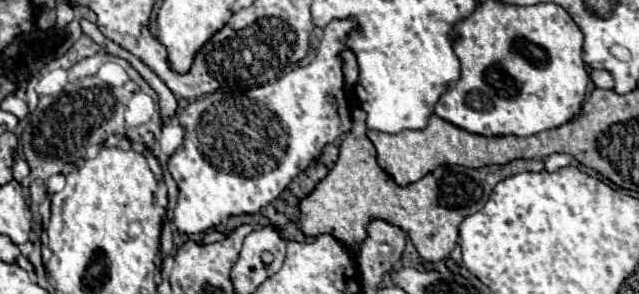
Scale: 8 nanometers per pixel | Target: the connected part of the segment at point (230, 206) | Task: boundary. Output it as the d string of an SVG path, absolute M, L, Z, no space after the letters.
M352 18L332 20L324 28L324 38L316 58L308 66L290 70L274 84L256 86L242 94L224 94L218 90L186 106L186 110L178 116L180 126L184 128L184 142L168 160L168 170L180 188L178 204L174 208L174 224L180 234L204 232L228 220L230 216L256 214L260 208L276 200L286 186L312 164L316 154L326 144L350 130L352 120L348 118L342 122L338 114L340 106L334 94L344 90L344 60L340 54L346 50L346 42L356 28L358 24Z

